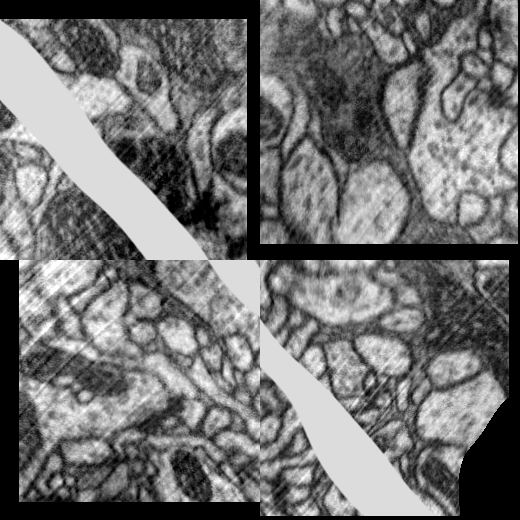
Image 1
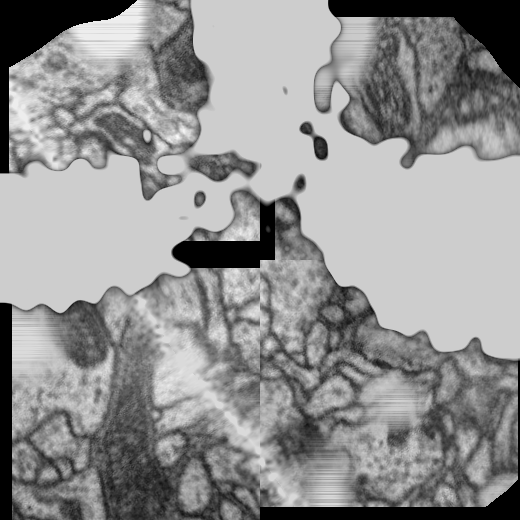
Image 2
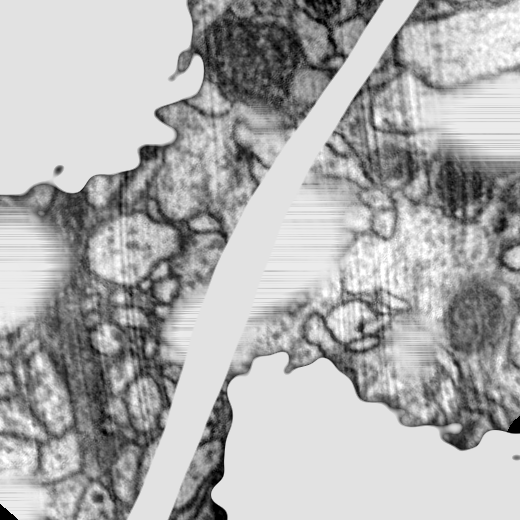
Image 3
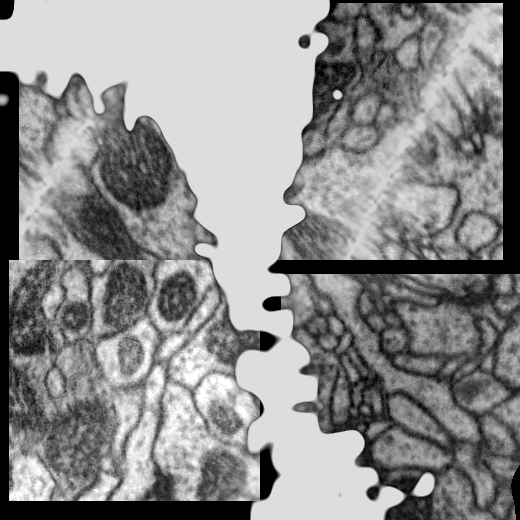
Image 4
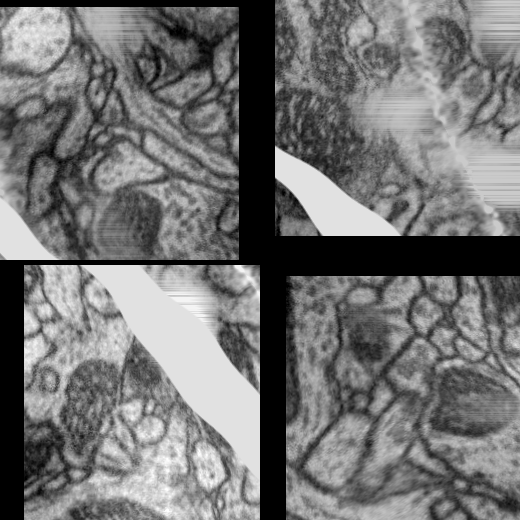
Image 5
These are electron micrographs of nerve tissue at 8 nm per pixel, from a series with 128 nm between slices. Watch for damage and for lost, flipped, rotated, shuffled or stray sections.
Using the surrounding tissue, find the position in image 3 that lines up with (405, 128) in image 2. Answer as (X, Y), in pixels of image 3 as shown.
(335, 12)

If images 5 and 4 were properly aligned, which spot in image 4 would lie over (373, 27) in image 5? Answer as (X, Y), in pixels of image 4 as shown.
(69, 291)

